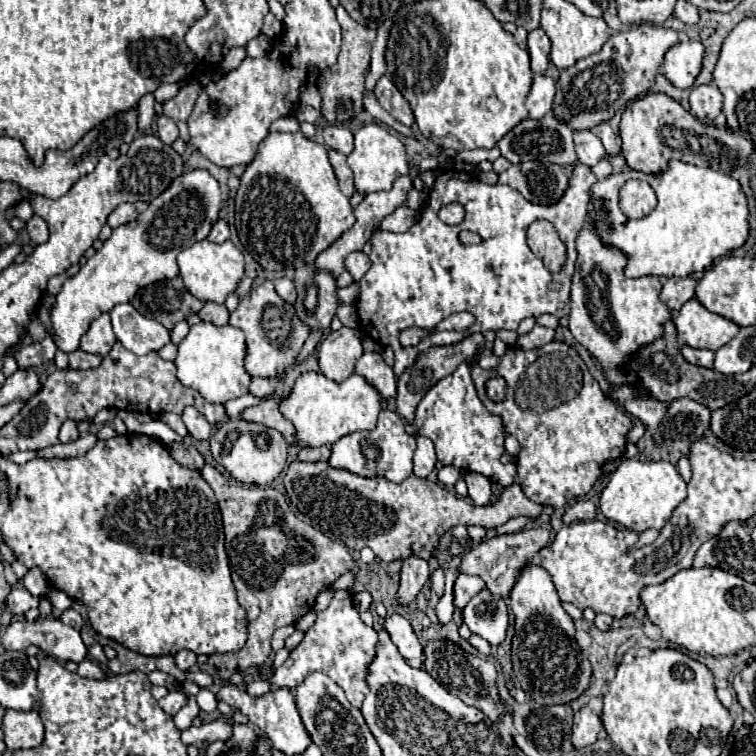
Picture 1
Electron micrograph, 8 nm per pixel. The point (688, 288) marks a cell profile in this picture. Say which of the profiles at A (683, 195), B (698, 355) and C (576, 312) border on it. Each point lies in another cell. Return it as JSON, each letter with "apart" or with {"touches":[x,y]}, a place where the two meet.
{"A":{"touches":[675,276]},"B":"apart","C":{"touches":[661,300]}}

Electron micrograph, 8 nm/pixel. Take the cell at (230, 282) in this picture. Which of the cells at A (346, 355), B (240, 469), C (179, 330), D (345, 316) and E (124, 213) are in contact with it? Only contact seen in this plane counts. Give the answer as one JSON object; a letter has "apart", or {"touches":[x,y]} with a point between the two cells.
{"A":"apart","B":"apart","C":"apart","D":"apart","E":"apart"}

